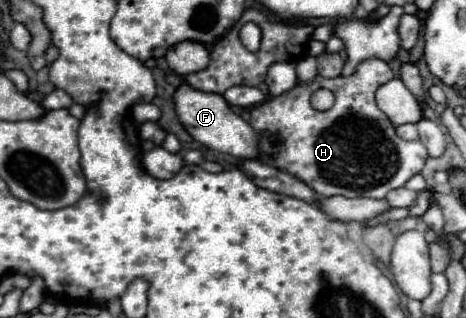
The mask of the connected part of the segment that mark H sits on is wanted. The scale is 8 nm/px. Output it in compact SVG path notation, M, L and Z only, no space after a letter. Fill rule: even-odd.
M365 60L359 64L353 76L321 78L311 84L297 84L281 96L267 98L251 110L249 124L259 134L273 132L283 138L283 144L271 144L263 140L261 154L271 156L267 162L285 170L307 186L311 186L321 198L345 196L345 198L385 198L393 188L405 186L405 182L421 172L427 150L421 142L407 142L395 134L389 118L377 108L375 92L381 84L393 80L389 64L383 60ZM327 88L335 94L333 108L319 112L311 108L309 98L315 90Z

